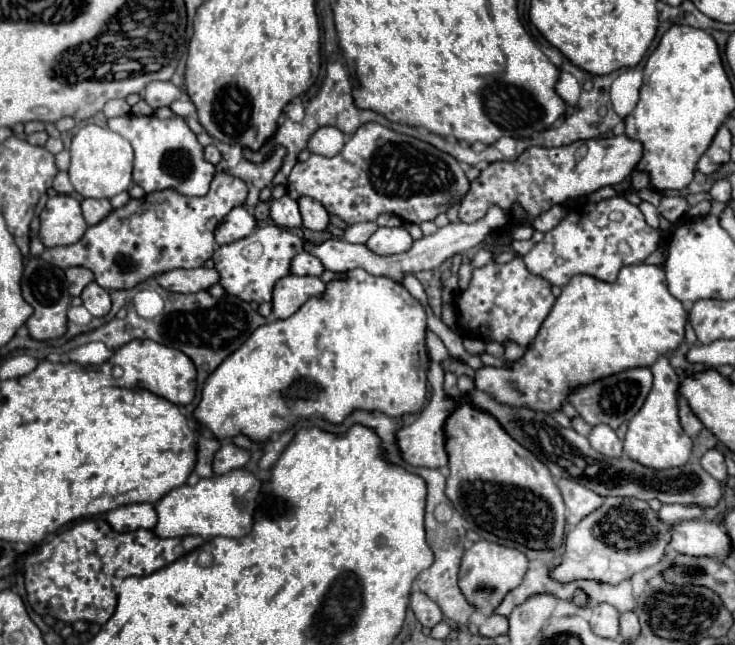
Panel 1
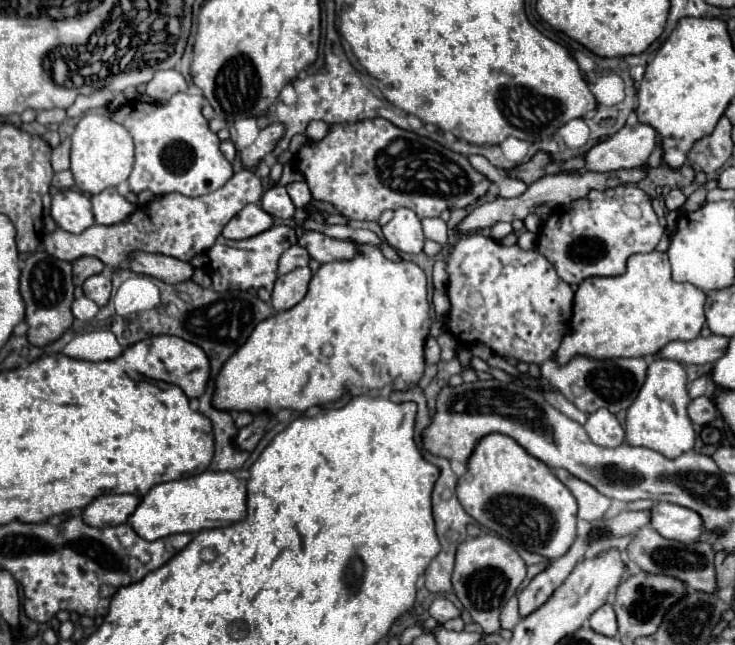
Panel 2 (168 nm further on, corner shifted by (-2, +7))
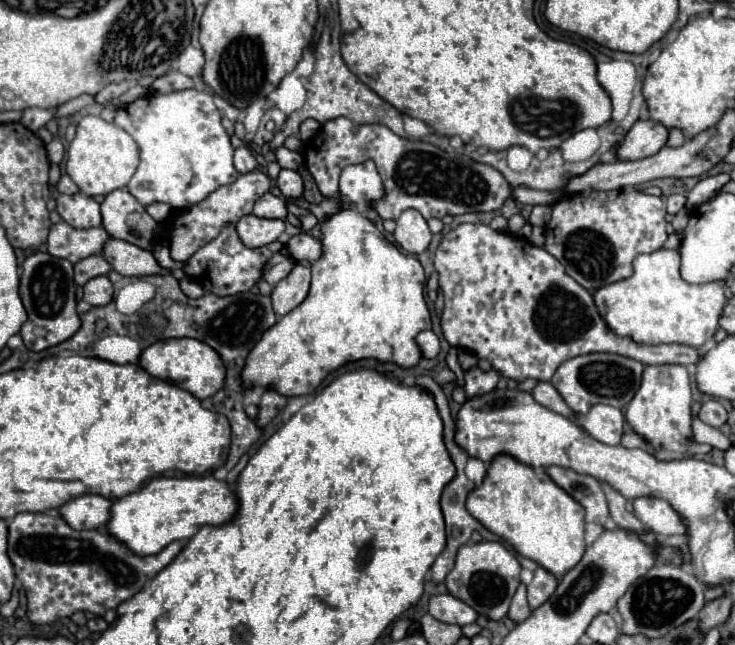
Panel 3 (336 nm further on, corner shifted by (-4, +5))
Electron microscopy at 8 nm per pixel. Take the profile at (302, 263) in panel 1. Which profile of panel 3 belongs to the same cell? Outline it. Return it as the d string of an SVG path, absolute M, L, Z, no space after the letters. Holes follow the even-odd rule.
M275 253L265 265L263 265L263 279L269 285L277 285L277 281L285 279L293 269L293 259L283 257L281 253Z

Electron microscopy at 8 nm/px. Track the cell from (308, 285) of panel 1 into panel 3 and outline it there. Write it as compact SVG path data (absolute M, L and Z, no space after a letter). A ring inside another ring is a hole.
M295 265L293 271L285 279L281 279L271 293L273 311L281 317L293 311L307 297L309 283L311 283L311 269Z

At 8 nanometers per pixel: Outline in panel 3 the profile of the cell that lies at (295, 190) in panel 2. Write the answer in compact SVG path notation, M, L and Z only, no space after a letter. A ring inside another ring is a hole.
M281 169L277 177L277 185L287 199L299 199L303 195L303 179L293 169Z

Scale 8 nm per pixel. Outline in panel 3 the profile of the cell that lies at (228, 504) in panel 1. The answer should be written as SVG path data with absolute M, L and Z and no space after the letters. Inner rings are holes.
M155 477L149 481L143 489L129 493L121 499L115 499L111 509L109 509L109 521L107 521L107 533L125 545L129 551L133 551L139 557L145 555L155 555L161 549L165 549L173 541L183 541L191 539L201 525L223 525L237 513L237 497L229 489L225 481L217 481L215 477Z

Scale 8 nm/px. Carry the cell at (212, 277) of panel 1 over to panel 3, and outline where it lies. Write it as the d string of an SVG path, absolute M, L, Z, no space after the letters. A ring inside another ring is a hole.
M109 237L103 245L103 257L121 275L143 277L143 275L165 273L165 269L157 265L153 253L149 253L145 249L137 249L137 245L131 245L121 239Z

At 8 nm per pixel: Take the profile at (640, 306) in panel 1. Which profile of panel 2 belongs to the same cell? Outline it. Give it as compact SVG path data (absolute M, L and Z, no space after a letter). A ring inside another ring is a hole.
M651 251L651 253L637 253L637 255L631 255L629 261L627 261L627 271L623 275L617 275L617 277L589 277L585 281L579 283L577 291L575 291L575 297L573 297L573 315L569 319L569 329L571 333L565 333L563 339L561 339L561 345L559 349L555 351L553 355L553 361L557 361L559 365L563 363L569 363L575 355L587 355L587 357L593 357L593 359L617 359L617 357L647 357L647 355L655 355L659 353L669 341L691 341L699 335L703 323L705 323L705 313L703 313L703 305L705 305L705 293L699 291L697 287L689 285L689 283L675 283L671 279L671 269L669 269L669 259L667 259L667 253L659 253L659 251Z

